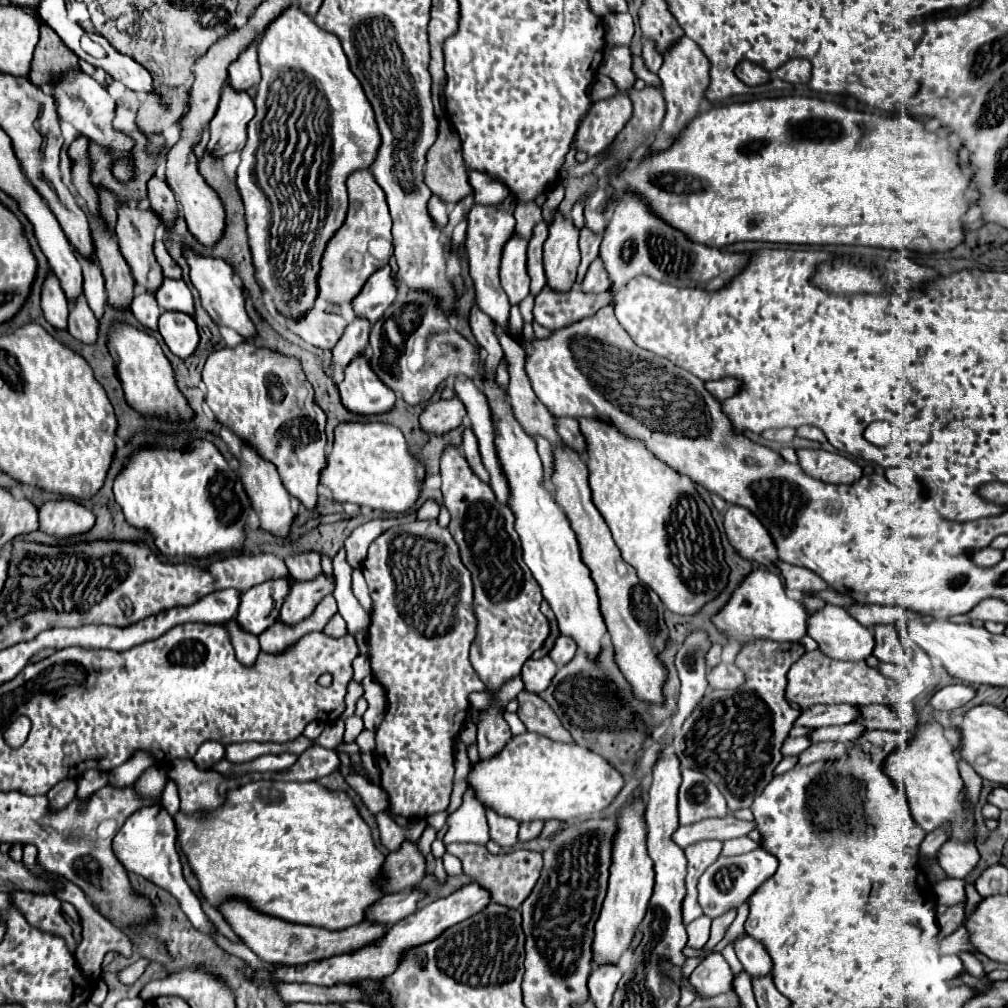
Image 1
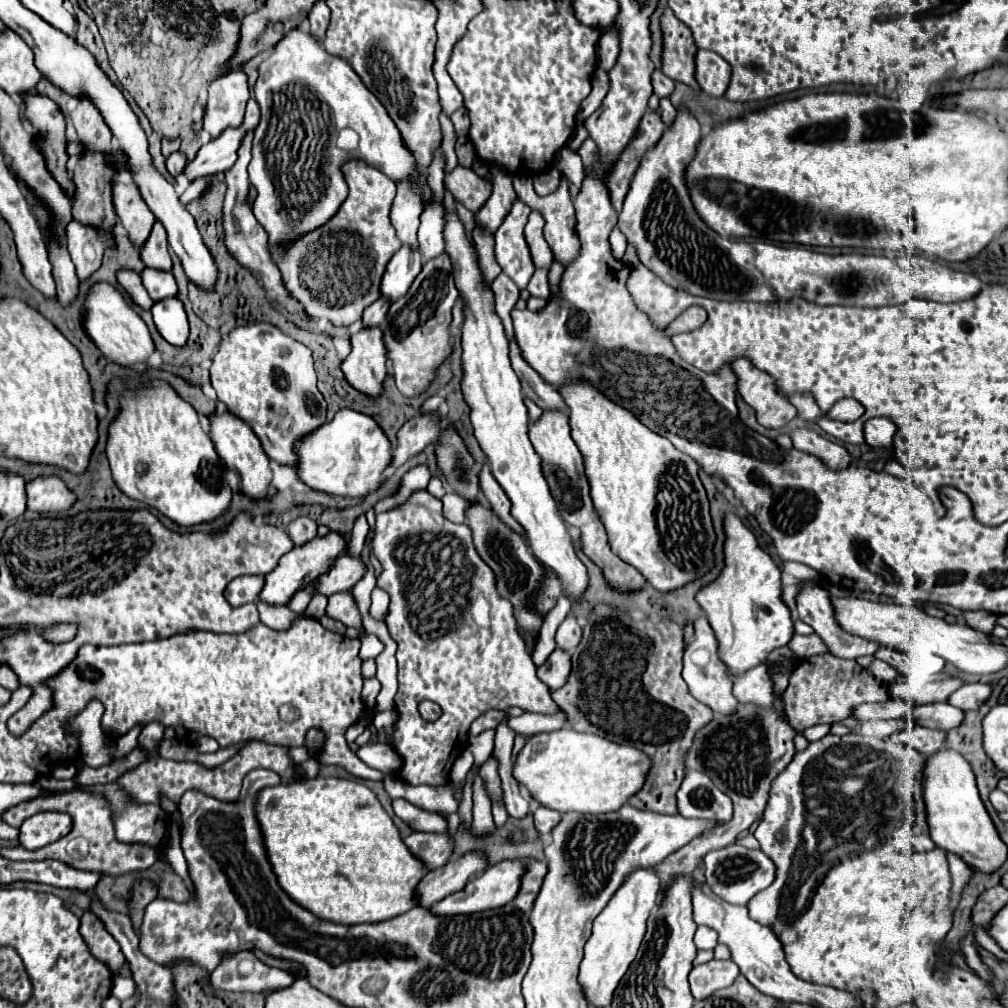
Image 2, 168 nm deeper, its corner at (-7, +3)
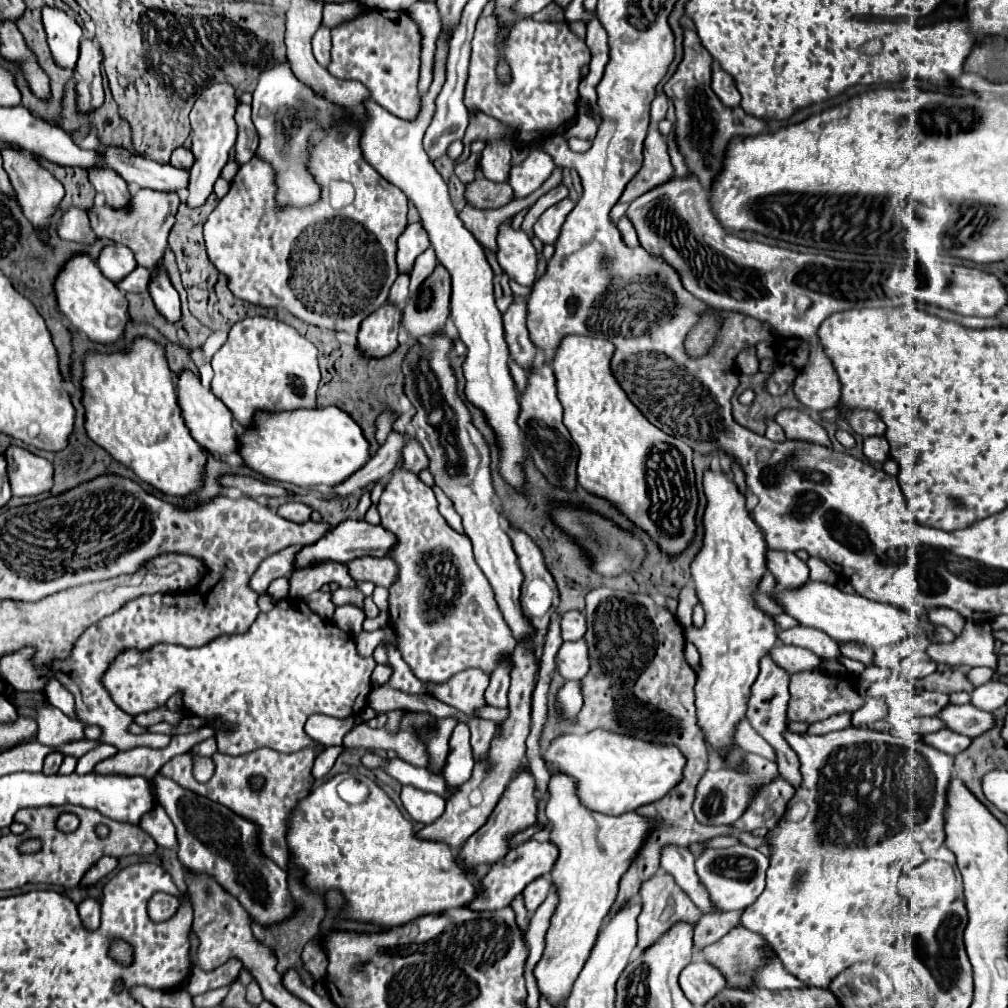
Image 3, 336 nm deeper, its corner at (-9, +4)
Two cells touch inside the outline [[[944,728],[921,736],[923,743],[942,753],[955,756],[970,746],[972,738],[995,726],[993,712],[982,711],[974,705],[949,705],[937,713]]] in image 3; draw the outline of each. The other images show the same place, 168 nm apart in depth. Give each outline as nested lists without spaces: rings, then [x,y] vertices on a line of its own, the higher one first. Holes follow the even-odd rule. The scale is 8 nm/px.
[[[949,705],[937,713],[938,719],[948,728],[967,737],[977,737],[995,726],[993,712],[982,711],[974,705]]]
[[[942,728],[938,732],[926,734],[921,736],[920,739],[923,743],[931,745],[931,747],[935,747],[938,751],[951,756],[955,756],[961,753],[961,751],[964,751],[964,749],[967,749],[972,741],[971,737],[967,737],[967,735],[962,735],[948,728]]]

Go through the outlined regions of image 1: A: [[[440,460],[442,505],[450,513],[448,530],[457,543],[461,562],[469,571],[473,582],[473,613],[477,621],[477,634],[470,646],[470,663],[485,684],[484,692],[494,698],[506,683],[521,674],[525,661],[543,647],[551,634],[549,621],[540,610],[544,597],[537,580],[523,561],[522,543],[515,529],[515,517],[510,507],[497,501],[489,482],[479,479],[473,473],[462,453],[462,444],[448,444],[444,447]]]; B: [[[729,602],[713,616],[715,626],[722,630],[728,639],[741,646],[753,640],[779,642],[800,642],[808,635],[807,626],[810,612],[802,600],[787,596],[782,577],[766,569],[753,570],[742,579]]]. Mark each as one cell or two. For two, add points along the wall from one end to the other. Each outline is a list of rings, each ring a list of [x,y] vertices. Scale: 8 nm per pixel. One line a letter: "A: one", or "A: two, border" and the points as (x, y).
A: one
B: one

